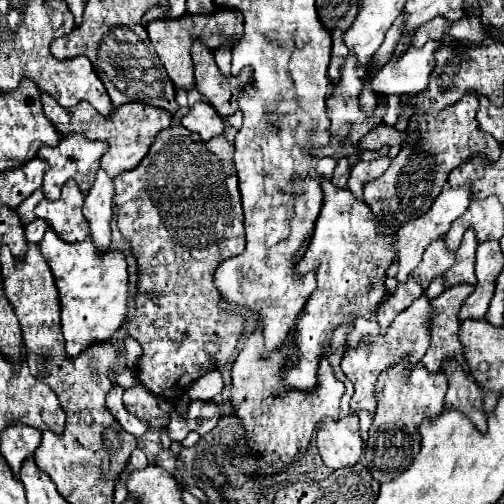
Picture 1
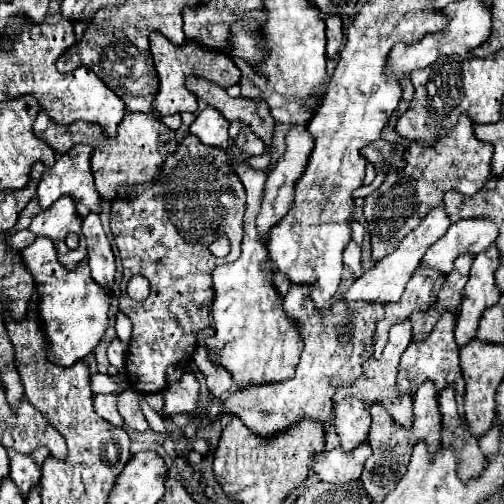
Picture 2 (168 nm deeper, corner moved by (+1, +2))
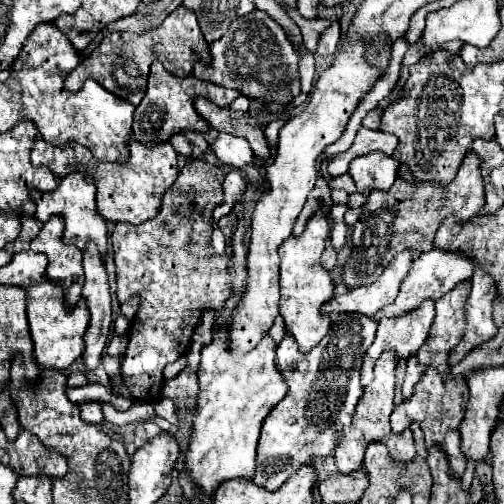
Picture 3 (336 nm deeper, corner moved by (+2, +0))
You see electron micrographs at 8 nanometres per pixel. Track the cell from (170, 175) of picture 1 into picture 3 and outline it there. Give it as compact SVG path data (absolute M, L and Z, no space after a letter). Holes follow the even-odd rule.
M192 160L180 170L176 182L164 194L156 218L140 226L116 224L112 232L118 300L126 302L134 294L140 296L140 310L132 320L130 342L118 372L130 396L138 402L154 404L162 396L164 366L186 354L204 308L220 308L232 294L230 260L234 224L238 222L236 212L230 212L218 224L226 228L226 254L218 256L210 244L212 210L216 206L212 196L224 196L222 182L224 172L220 168L204 160Z

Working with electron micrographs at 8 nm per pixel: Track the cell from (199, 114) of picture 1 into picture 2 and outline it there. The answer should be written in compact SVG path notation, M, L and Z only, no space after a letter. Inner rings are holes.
M211 106L201 110L195 118L195 122L189 126L191 134L195 134L203 144L207 146L229 146L229 134L227 134L229 122L223 118L223 114Z

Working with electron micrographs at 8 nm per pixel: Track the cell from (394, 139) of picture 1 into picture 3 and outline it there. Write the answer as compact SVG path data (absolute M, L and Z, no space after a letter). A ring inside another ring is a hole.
M382 152L366 154L350 164L350 176L354 178L356 190L388 190L398 178L400 162Z

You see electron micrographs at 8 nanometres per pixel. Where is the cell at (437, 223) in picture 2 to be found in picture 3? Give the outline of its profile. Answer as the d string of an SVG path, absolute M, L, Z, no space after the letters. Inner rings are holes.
M406 250L400 252L382 272L382 276L368 286L360 286L356 290L350 290L342 296L336 296L328 300L322 306L322 314L364 314L364 316L374 316L378 310L382 310L386 304L392 304L398 296L400 284L410 270L410 264L414 262L414 252Z

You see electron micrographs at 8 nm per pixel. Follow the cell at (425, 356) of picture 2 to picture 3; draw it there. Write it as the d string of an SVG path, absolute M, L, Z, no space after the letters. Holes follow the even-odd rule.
M428 368L426 374L420 378L420 382L414 388L414 394L410 400L400 402L392 416L390 416L390 424L392 424L392 432L404 432L406 428L410 428L412 422L420 424L422 432L424 432L424 442L426 448L430 450L434 444L448 454L450 460L450 472L454 472L454 476L462 478L464 470L466 470L466 458L460 452L460 422L464 418L464 410L468 404L468 386L464 378L448 378L446 382L442 382L440 372L434 368Z

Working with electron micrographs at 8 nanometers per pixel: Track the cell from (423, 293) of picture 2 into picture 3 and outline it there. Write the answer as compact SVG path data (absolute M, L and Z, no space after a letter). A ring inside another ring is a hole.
M426 300L414 312L408 312L408 314L398 316L398 318L380 320L378 330L376 330L376 340L364 354L364 362L362 362L362 370L360 370L362 388L366 388L372 382L372 370L374 370L376 360L382 356L382 352L394 352L394 356L398 356L398 360L408 360L410 356L414 356L414 352L418 352L418 348L426 342L426 336L428 336L428 330L432 326L432 320L434 320L434 302L430 302L430 300Z

